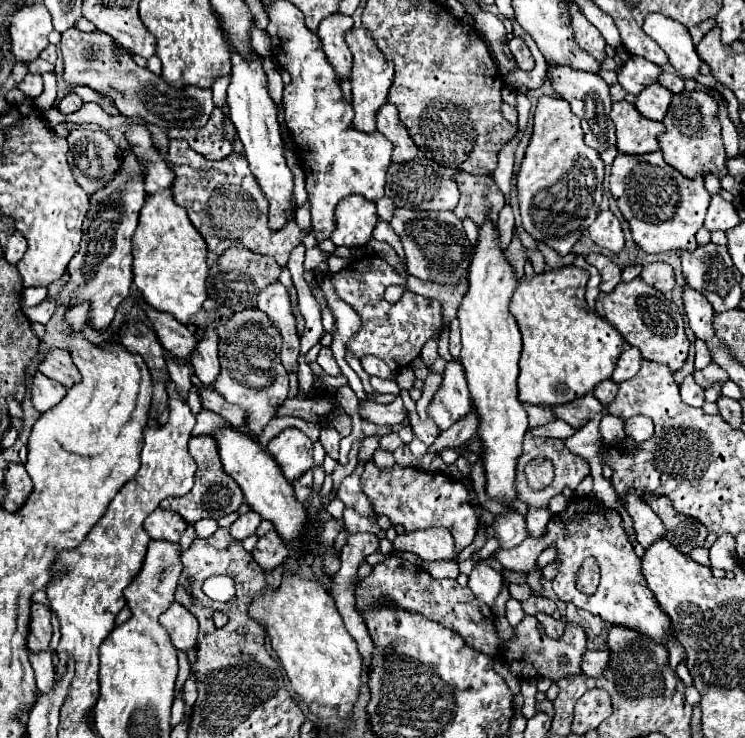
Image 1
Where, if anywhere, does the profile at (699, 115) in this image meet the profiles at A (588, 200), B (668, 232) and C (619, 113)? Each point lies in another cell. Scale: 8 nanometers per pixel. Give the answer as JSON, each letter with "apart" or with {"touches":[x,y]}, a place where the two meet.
{"A":"apart","B":{"touches":[677,169]},"C":{"touches":[659,135]}}

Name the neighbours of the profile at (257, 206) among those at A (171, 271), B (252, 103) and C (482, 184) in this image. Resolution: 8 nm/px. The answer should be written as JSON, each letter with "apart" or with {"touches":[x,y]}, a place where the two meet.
{"A":{"touches":[189,218]},"B":{"touches":[265,198]},"C":"apart"}

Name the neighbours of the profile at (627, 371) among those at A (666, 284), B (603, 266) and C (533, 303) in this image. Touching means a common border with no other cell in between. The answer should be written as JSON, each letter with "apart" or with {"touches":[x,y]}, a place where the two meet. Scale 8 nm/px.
{"A":"apart","B":"apart","C":{"touches":[616,361]}}

